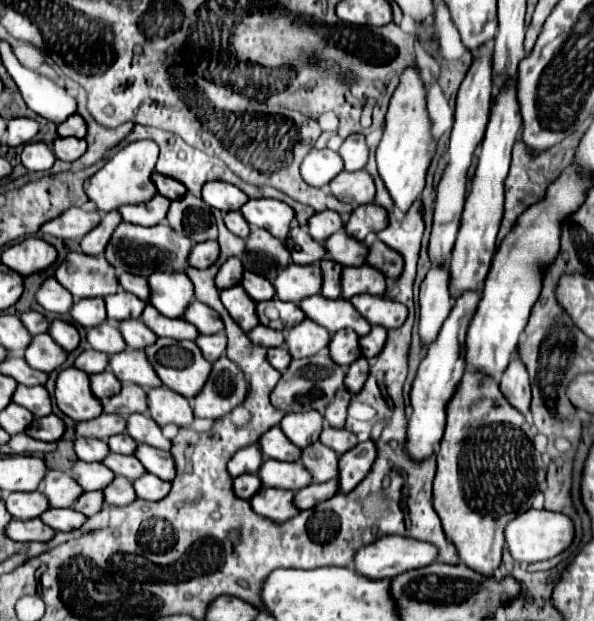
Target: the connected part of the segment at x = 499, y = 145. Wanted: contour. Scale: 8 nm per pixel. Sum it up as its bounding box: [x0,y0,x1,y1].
[449,81,521,299]

